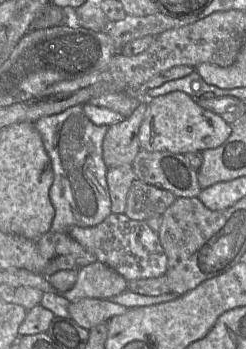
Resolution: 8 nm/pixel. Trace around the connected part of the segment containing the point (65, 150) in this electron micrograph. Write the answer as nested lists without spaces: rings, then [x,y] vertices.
[[[76,105],[51,116],[42,117],[34,123],[42,138],[43,145],[50,157],[53,170],[53,183],[49,197],[55,209],[51,230],[68,233],[73,226],[93,227],[100,224],[111,212],[111,199],[106,180],[108,167],[103,160],[103,139],[108,126],[94,124],[84,113],[82,105]]]

